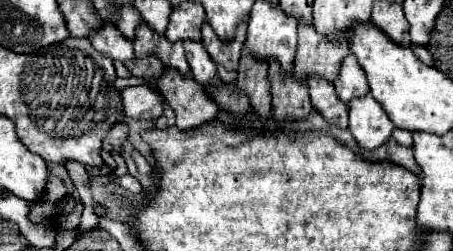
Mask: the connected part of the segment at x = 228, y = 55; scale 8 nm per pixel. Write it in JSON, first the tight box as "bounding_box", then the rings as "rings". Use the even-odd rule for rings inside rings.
{"bounding_box":[202,23,246,65],"rings":[[[208,23],[202,25],[202,45],[210,53],[212,61],[222,63],[222,65],[238,65],[240,55],[242,55],[242,47],[244,47],[244,35],[246,35],[246,23],[242,23],[238,27],[234,41],[224,45]]]}

